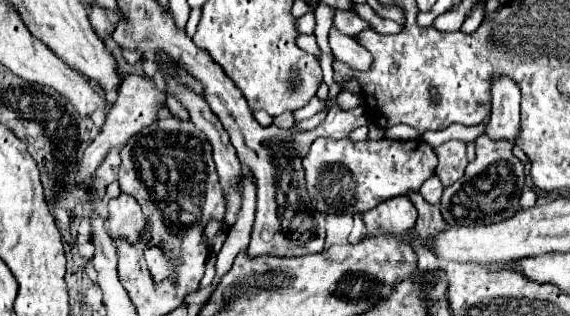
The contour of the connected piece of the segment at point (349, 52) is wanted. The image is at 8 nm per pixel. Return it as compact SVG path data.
M330 27L328 43L332 47L334 57L350 65L352 69L368 69L368 65L372 63L372 55L364 47L360 47L352 37L344 37L344 33L340 33L338 29Z

